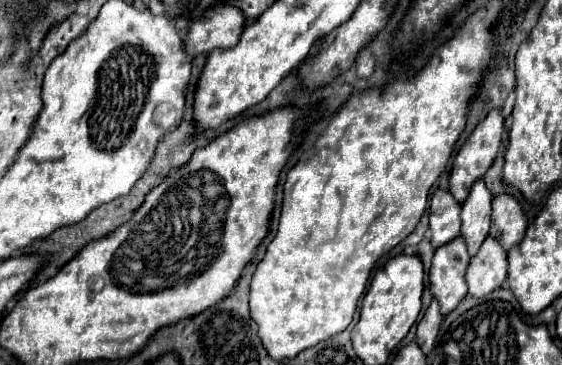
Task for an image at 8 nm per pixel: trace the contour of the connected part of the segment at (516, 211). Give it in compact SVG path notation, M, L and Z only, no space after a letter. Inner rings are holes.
M502 193L492 199L490 235L496 237L496 241L500 241L504 249L510 249L512 245L516 245L518 239L524 237L526 225L528 225L528 219L514 195Z

